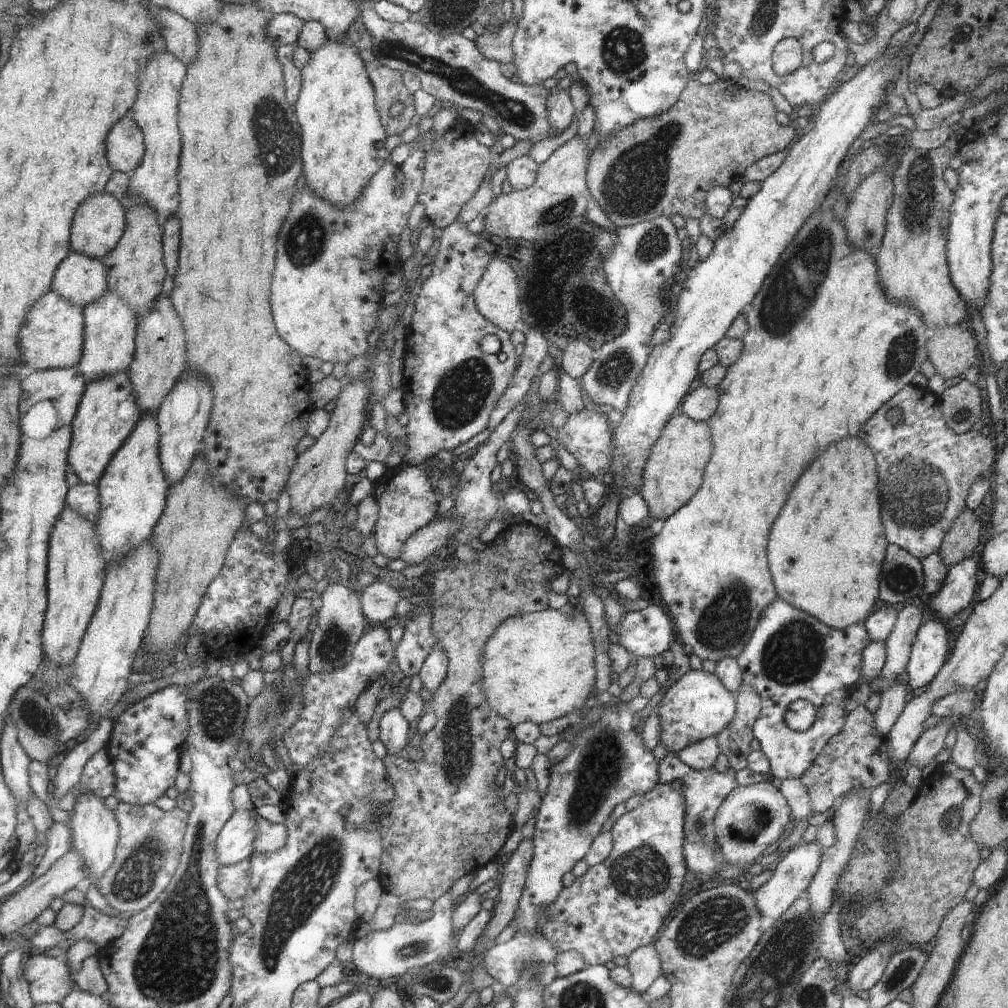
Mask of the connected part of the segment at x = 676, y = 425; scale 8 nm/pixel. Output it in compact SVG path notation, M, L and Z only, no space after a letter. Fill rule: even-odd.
M682 411L671 418L661 438L657 440L643 474L641 496L648 507L649 521L666 521L689 502L689 498L699 488L711 449L709 426L706 421L691 419L689 414Z

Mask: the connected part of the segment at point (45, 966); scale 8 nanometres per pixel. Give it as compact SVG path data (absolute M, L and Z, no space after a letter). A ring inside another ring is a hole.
M29 956L22 976L29 984L33 1004L62 1003L77 986L69 962L62 957Z

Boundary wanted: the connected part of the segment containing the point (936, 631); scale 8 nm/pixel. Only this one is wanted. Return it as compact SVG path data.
M927 620L915 633L906 664L907 685L913 690L929 684L949 654L947 633L938 620Z

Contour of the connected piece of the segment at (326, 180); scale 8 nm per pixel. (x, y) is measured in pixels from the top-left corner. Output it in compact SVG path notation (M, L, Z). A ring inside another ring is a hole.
M348 36L341 42L327 39L317 52L312 53L311 62L302 70L302 80L302 90L295 106L301 122L301 155L305 178L309 182L307 188L335 206L349 206L363 194L369 180L391 162L391 151L385 148L389 132L381 120L376 90L365 68L365 60Z

